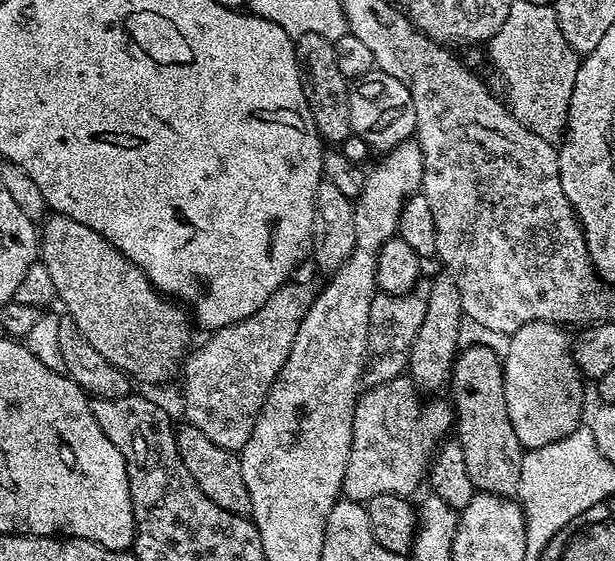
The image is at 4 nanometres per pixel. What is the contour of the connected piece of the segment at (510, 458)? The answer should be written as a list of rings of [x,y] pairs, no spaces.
[[[483,344],[466,348],[464,347],[456,355],[455,365],[451,368],[449,403],[453,409],[453,432],[460,446],[465,450],[465,466],[469,469],[471,484],[478,491],[488,492],[494,496],[518,497],[522,486],[522,462],[525,449],[517,438],[517,430],[513,430],[513,422],[509,422],[500,353],[495,353],[493,349],[486,348]]]

